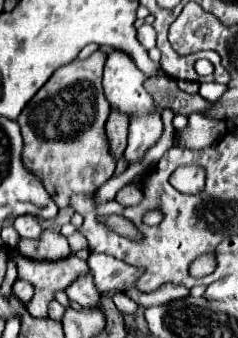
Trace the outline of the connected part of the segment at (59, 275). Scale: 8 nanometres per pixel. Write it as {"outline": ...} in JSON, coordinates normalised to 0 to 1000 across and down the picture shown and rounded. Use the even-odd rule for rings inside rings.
{"outline":[[[92,754],[67,760],[76,772],[76,820],[134,837],[151,873],[118,902],[118,920],[160,941],[202,935],[202,896],[227,891],[235,861],[286,855],[319,820],[378,808],[370,778],[328,760],[286,760],[261,772],[126,772]]]}

